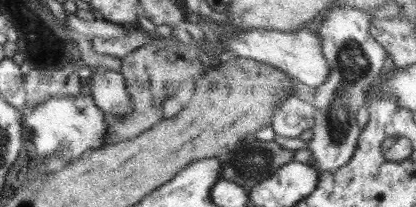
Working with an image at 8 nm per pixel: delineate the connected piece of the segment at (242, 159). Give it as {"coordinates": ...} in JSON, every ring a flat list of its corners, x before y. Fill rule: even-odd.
{"coordinates":[[243,140,231,151,219,156,222,163,221,177,250,189,275,173,282,165,294,160,295,150,283,148,275,141]]}

